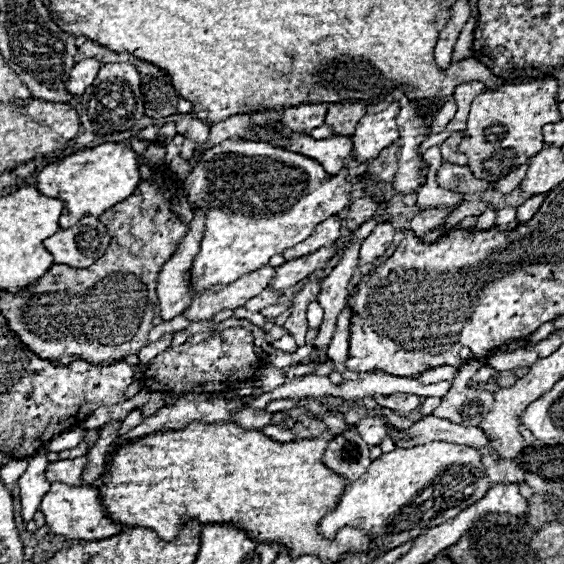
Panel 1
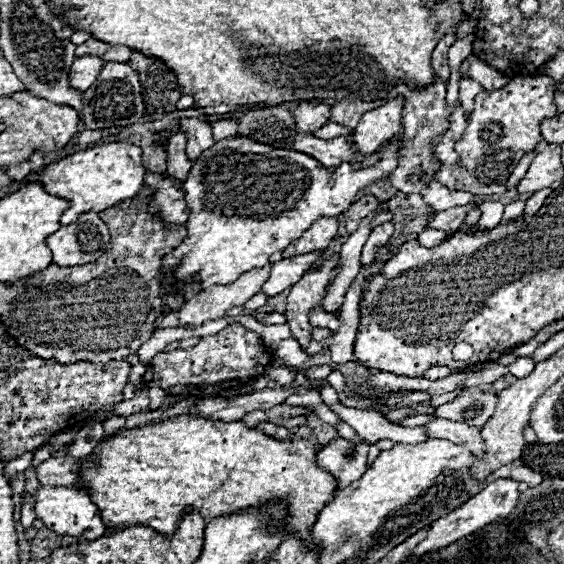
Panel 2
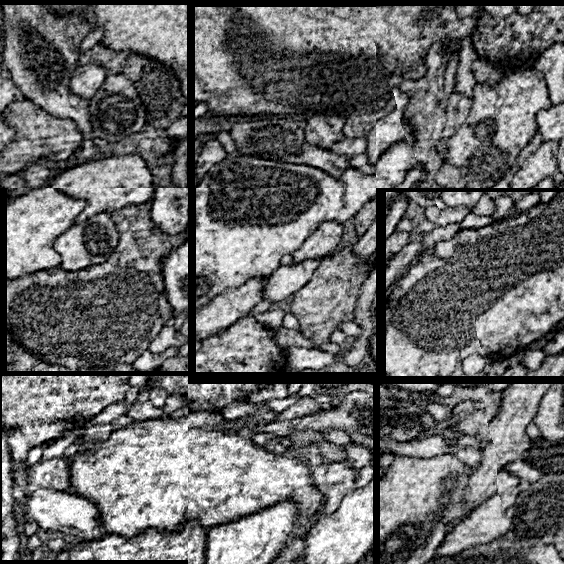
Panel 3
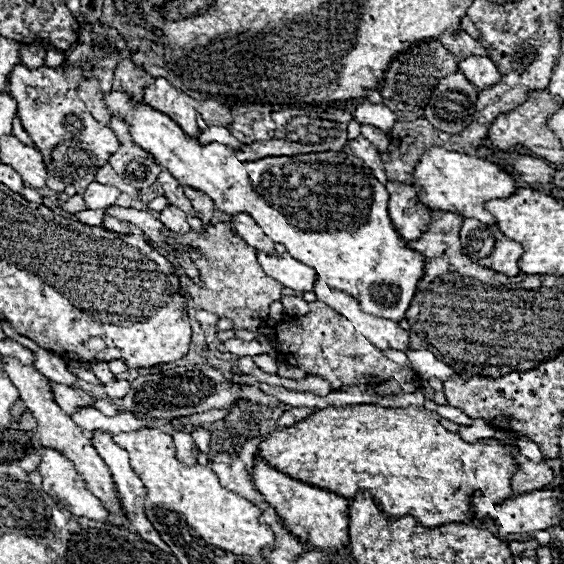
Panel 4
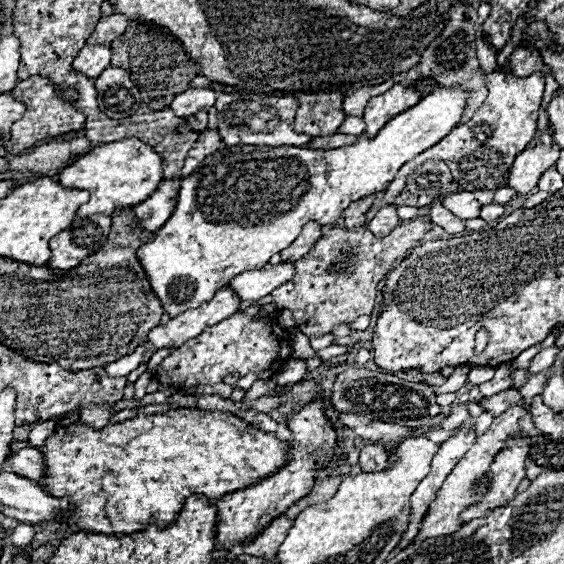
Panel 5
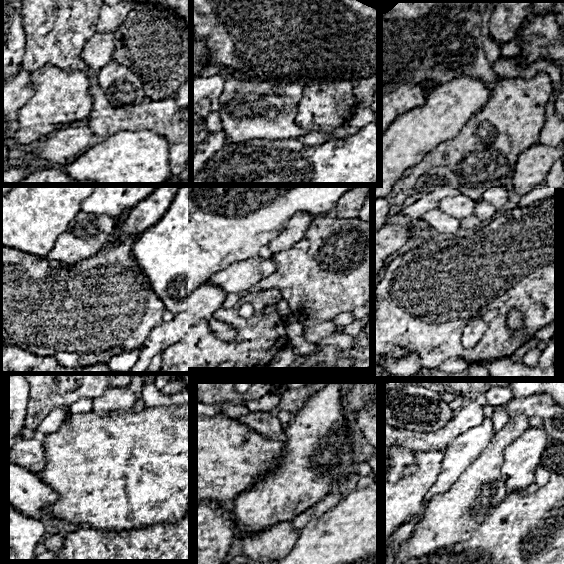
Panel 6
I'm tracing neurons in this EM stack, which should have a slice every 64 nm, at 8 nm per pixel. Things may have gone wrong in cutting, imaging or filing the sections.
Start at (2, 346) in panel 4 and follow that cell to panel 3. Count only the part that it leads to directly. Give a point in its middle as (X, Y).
(533, 360)

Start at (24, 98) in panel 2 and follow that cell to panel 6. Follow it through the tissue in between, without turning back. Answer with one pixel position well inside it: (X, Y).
(61, 96)

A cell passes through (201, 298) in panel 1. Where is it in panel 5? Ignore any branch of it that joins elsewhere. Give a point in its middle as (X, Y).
(187, 326)

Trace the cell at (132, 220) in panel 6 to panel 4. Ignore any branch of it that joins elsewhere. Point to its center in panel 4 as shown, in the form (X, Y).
(408, 217)

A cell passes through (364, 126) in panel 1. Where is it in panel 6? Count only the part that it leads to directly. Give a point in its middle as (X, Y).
(388, 106)

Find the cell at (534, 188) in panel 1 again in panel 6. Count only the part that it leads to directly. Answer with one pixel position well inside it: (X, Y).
(532, 169)

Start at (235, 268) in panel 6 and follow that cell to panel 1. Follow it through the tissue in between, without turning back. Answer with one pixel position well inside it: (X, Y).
(293, 272)

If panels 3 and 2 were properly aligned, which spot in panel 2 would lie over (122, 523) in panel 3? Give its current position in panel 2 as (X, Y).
(118, 519)

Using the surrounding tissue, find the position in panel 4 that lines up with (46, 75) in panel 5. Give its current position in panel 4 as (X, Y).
(522, 83)

